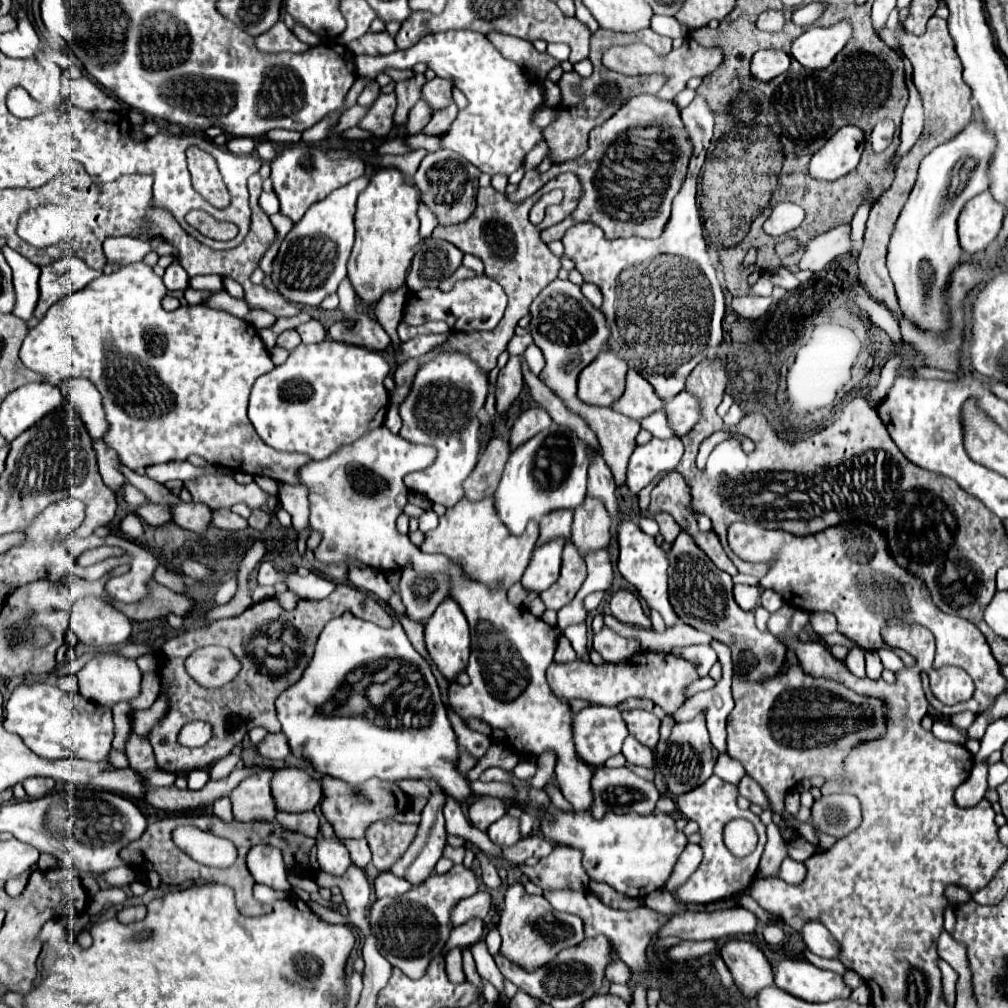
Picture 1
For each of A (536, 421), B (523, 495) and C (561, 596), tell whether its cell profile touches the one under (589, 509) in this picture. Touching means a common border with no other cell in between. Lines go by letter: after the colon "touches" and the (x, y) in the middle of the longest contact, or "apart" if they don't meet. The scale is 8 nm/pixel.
A: apart
B: touches (582, 504)
C: touches (576, 548)

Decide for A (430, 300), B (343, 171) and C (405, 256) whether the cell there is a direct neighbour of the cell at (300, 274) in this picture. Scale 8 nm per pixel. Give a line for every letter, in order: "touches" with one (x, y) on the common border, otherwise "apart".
A: apart
B: touches (327, 196)
C: touches (354, 226)

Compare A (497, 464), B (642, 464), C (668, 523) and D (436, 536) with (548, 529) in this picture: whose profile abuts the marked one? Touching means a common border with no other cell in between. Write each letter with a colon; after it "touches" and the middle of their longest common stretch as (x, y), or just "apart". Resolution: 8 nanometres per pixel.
A: apart
B: apart
C: apart
D: touches (539, 532)

